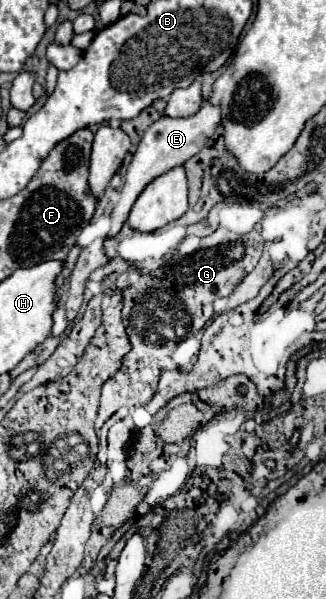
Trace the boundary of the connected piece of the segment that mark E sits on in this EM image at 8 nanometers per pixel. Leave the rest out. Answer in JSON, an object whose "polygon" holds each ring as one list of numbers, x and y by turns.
{"polygon":[[203,101,203,107,197,115,185,117,185,119,173,119,173,117,161,117,155,123,151,123,151,127,145,131,131,165,127,167,127,175,125,175,125,185,121,189,121,197,117,201,117,205,111,211,111,229,107,233,107,237,115,237,123,223,129,217,129,211,133,207,133,203,137,201,137,197,141,195,141,191,159,175,171,171,173,167,183,165,187,159,191,159,193,155,197,155,203,145,207,143,207,139,213,135,213,131,217,129,221,121,221,109,213,107,209,101]]}

